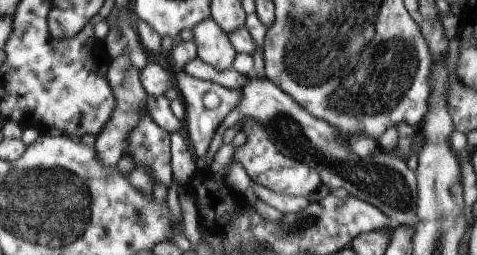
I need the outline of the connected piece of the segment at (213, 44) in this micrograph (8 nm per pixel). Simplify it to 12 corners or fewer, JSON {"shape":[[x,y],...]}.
{"shape":[[214,18],[192,30],[199,58],[218,71],[234,66],[238,52]]}

